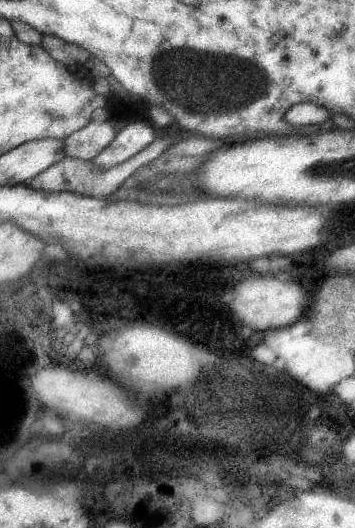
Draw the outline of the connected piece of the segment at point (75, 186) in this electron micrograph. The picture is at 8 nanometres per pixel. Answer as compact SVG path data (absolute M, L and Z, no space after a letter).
M174 135L174 137L162 137L162 139L154 139L152 143L149 143L144 149L138 151L138 153L134 153L132 157L128 157L122 161L122 163L118 163L118 165L114 165L114 167L110 167L110 169L106 169L106 171L102 171L102 169L96 169L94 165L92 165L92 161L82 161L82 159L76 159L72 157L62 157L60 161L56 161L54 165L48 165L46 169L42 169L40 173L36 173L30 181L28 181L27 185L30 189L36 189L36 191L44 191L44 193L60 193L60 191L70 191L72 193L87 193L88 195L92 195L91 197L104 197L107 198L109 195L112 195L116 189L118 189L119 185L122 185L122 182L132 173L136 172L139 167L142 165L146 165L146 163L150 163L150 161L154 161L166 149L170 147L173 143L176 143L178 139L182 139L180 135Z

